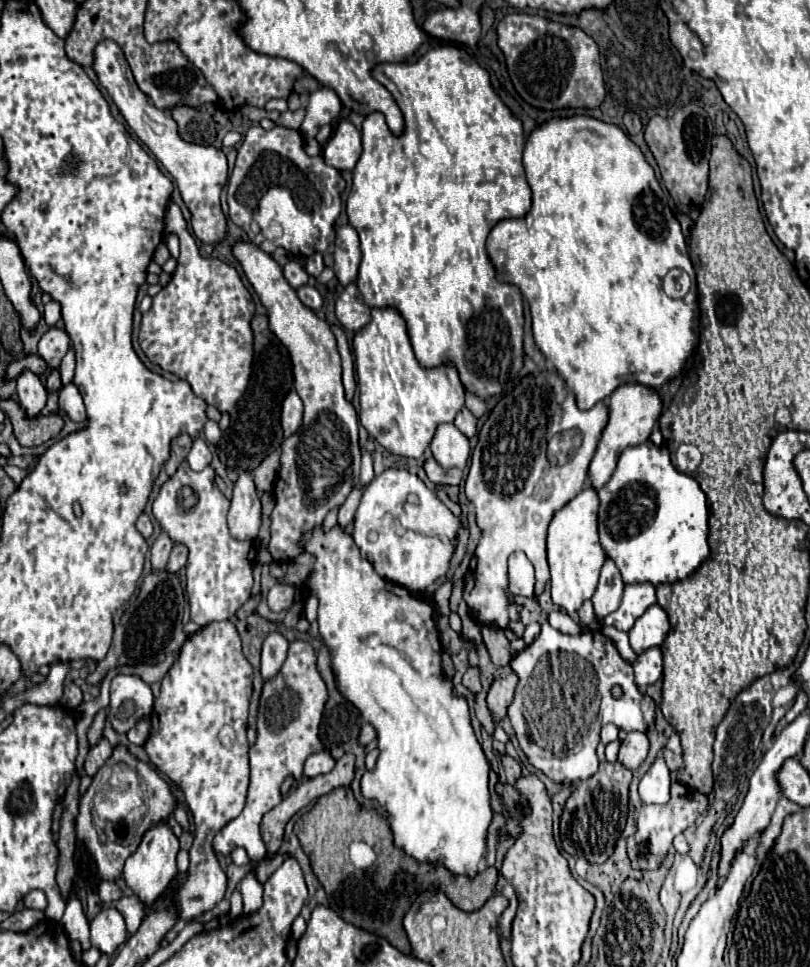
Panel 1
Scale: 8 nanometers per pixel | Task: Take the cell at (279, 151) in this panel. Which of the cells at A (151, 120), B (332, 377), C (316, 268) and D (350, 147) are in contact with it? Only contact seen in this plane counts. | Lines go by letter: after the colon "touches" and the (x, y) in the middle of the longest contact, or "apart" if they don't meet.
A: touches (227, 182)
B: touches (260, 248)
C: touches (314, 253)
D: touches (328, 164)

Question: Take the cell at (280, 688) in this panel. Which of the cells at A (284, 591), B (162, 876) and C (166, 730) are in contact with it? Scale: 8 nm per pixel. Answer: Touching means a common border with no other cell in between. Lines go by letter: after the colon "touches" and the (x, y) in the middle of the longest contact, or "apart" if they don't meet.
A: apart
B: apart
C: touches (242, 808)

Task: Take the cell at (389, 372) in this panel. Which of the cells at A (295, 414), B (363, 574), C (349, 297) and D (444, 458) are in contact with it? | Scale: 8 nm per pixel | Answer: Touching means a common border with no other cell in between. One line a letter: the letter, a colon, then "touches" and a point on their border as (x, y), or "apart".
A: apart
B: apart
C: touches (367, 323)
D: touches (436, 430)

